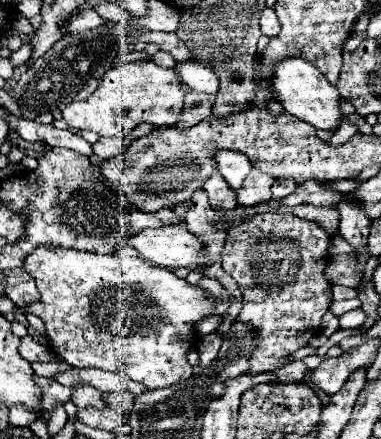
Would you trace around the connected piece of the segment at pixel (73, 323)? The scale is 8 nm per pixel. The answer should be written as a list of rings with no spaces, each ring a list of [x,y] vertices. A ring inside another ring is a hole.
[[[36,248],[24,260],[24,268],[36,280],[42,296],[42,302],[28,306],[28,312],[44,320],[50,348],[70,366],[120,372],[148,390],[166,388],[192,376],[192,366],[186,356],[194,346],[196,324],[214,312],[214,296],[200,286],[188,284],[170,270],[150,266],[142,258],[120,254],[102,256],[78,250],[52,252],[48,248]]]

